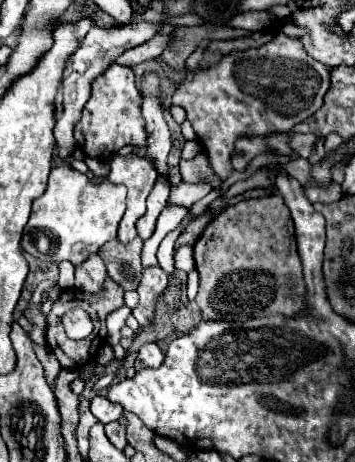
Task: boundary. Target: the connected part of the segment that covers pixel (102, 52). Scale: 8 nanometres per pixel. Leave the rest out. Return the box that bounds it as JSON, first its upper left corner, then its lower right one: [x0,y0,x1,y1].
[54,22,162,172]

